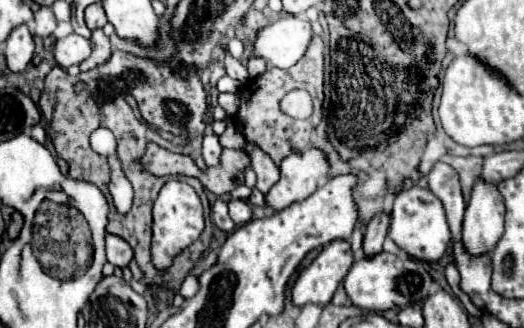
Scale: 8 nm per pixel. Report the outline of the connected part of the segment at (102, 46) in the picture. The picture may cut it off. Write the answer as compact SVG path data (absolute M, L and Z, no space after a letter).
M93 30L91 46L93 46L93 54L85 62L79 64L81 72L87 72L99 64L105 64L111 56L111 44L109 44L109 38L103 34L103 30Z

